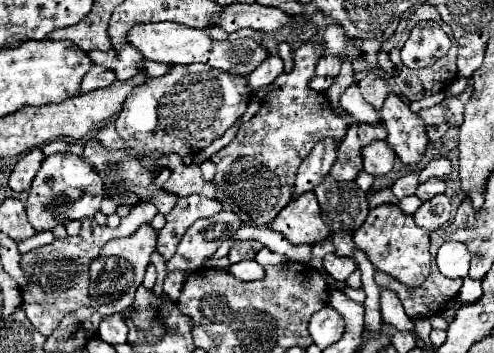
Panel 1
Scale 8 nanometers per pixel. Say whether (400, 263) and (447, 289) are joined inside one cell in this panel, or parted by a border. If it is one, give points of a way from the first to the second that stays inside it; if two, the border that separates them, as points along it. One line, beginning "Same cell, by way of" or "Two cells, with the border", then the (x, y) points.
Two cells, with the border (376, 270), (396, 278), (405, 286), (419, 287), (429, 277), (430, 265), (432, 265), (433, 260)

